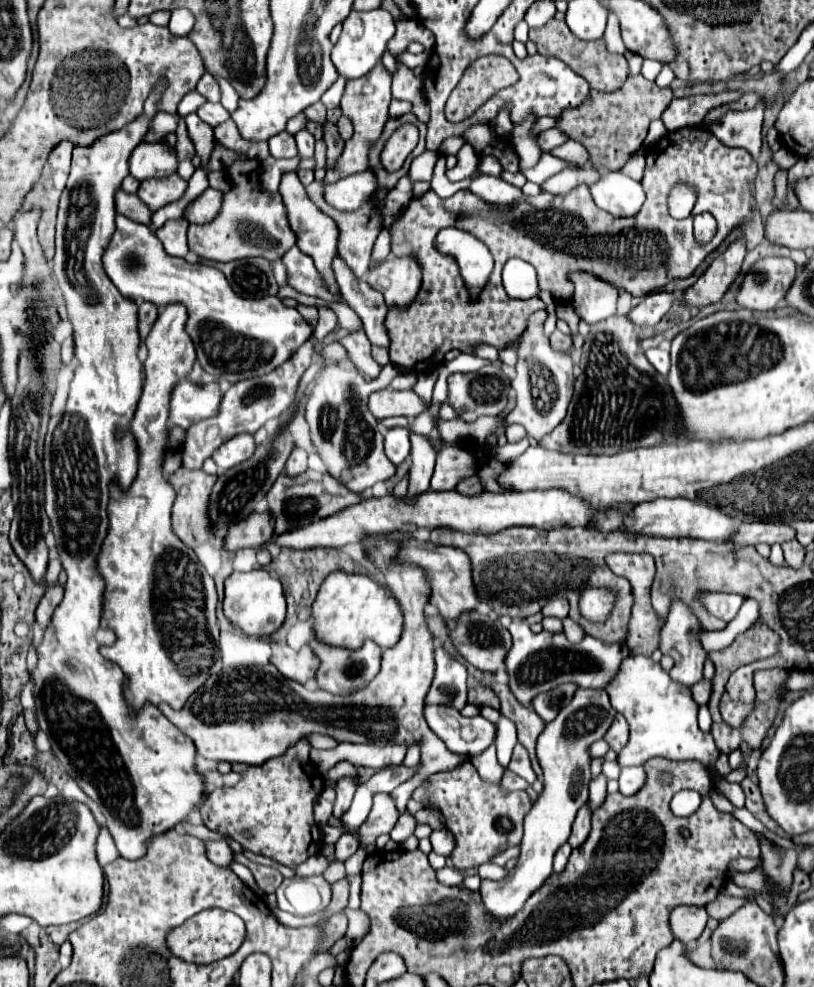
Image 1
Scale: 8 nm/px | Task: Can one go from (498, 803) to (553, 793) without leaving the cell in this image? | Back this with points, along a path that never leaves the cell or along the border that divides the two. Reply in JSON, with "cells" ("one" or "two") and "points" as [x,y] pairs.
{"cells":"two","points":[[519,846],[523,838],[523,821],[525,820],[526,814],[528,814],[528,812],[530,812],[530,810],[532,809],[533,801]]}

